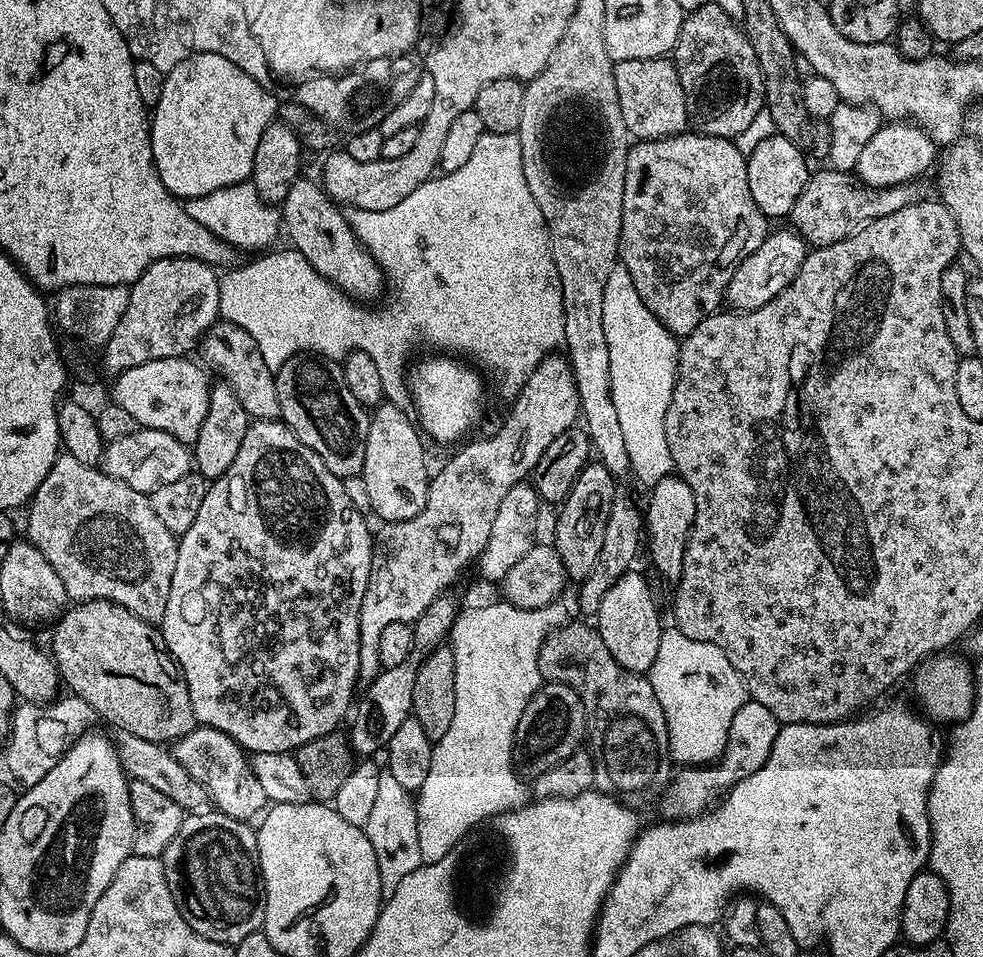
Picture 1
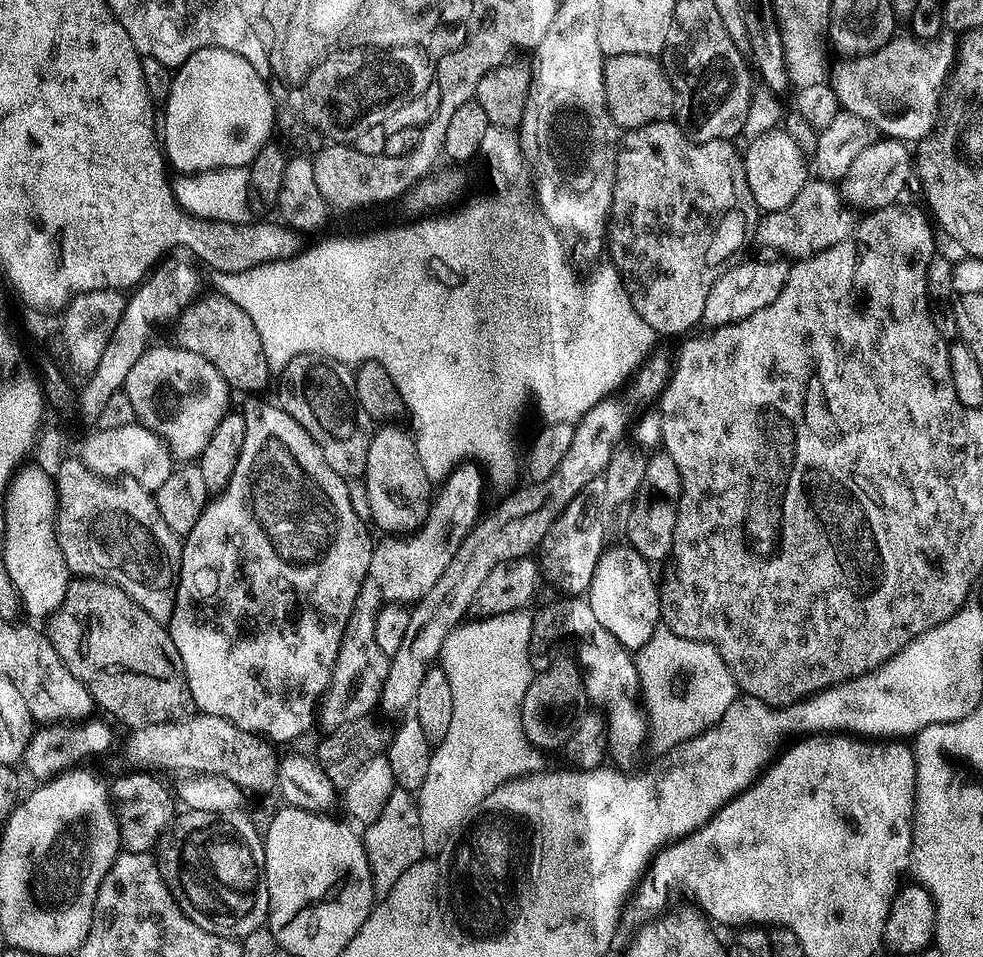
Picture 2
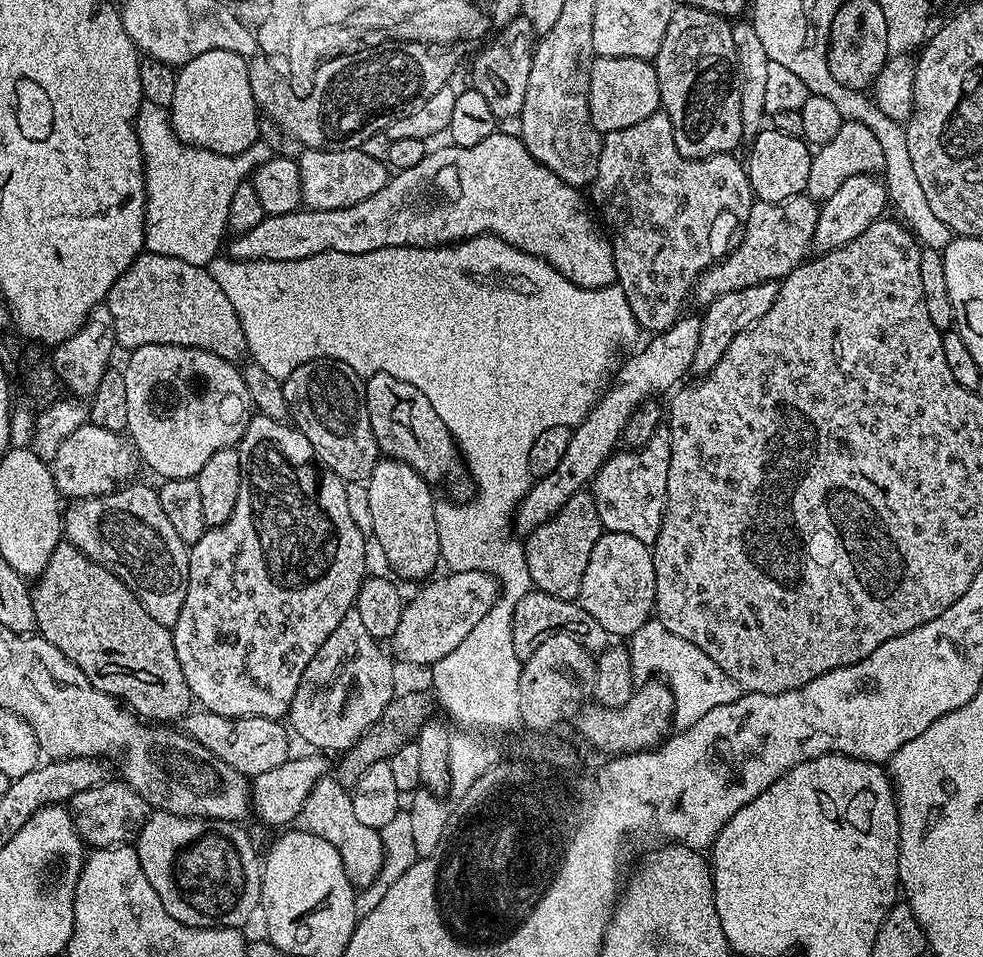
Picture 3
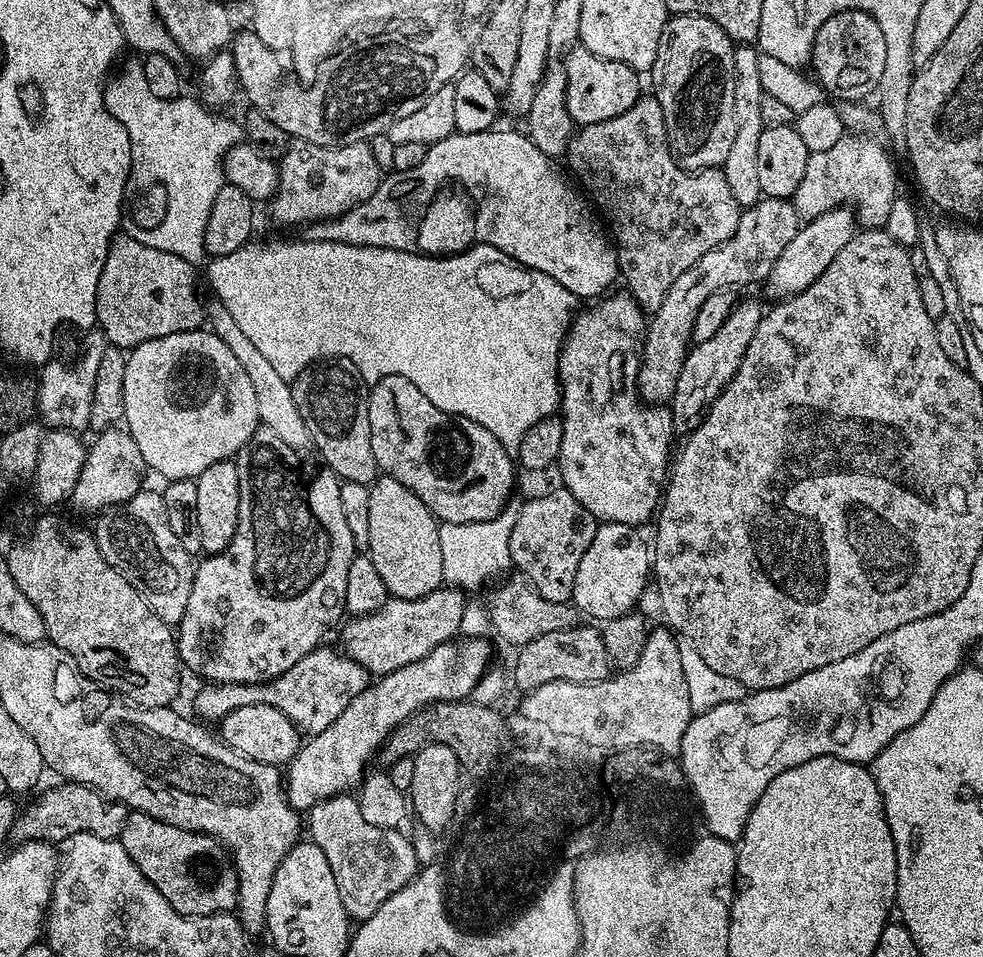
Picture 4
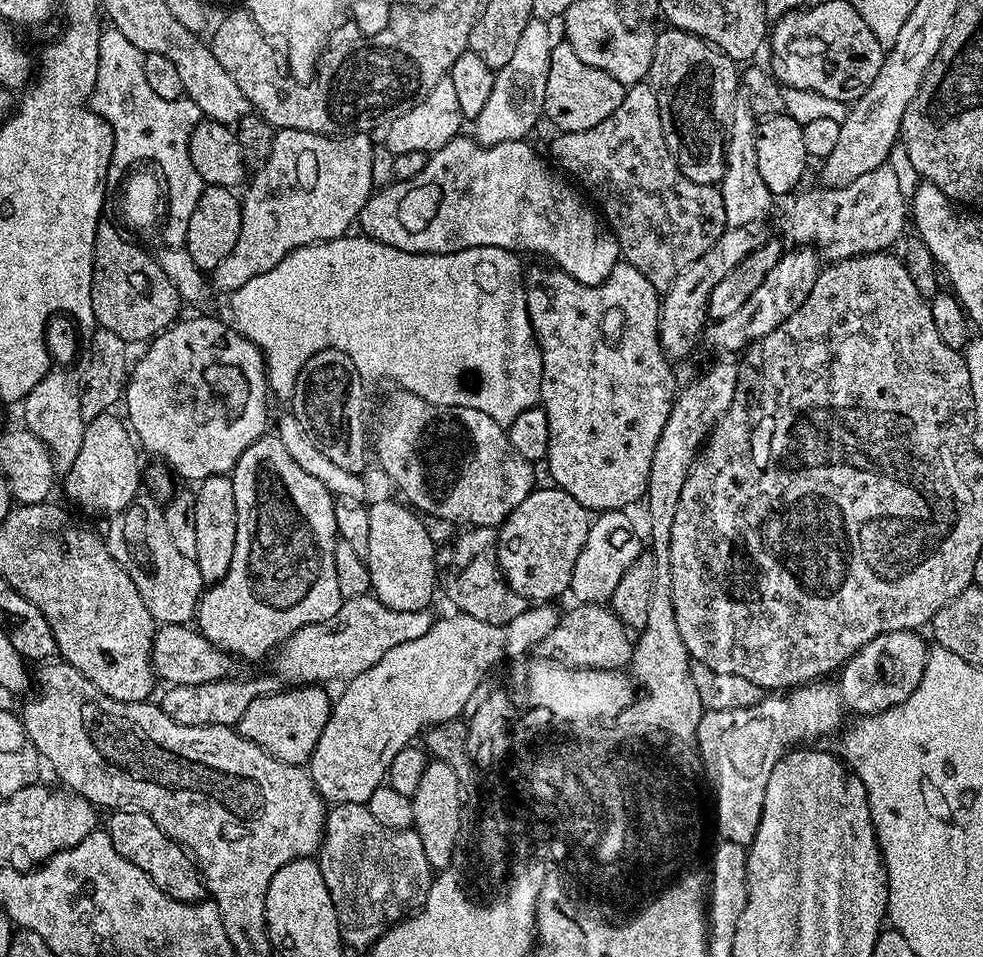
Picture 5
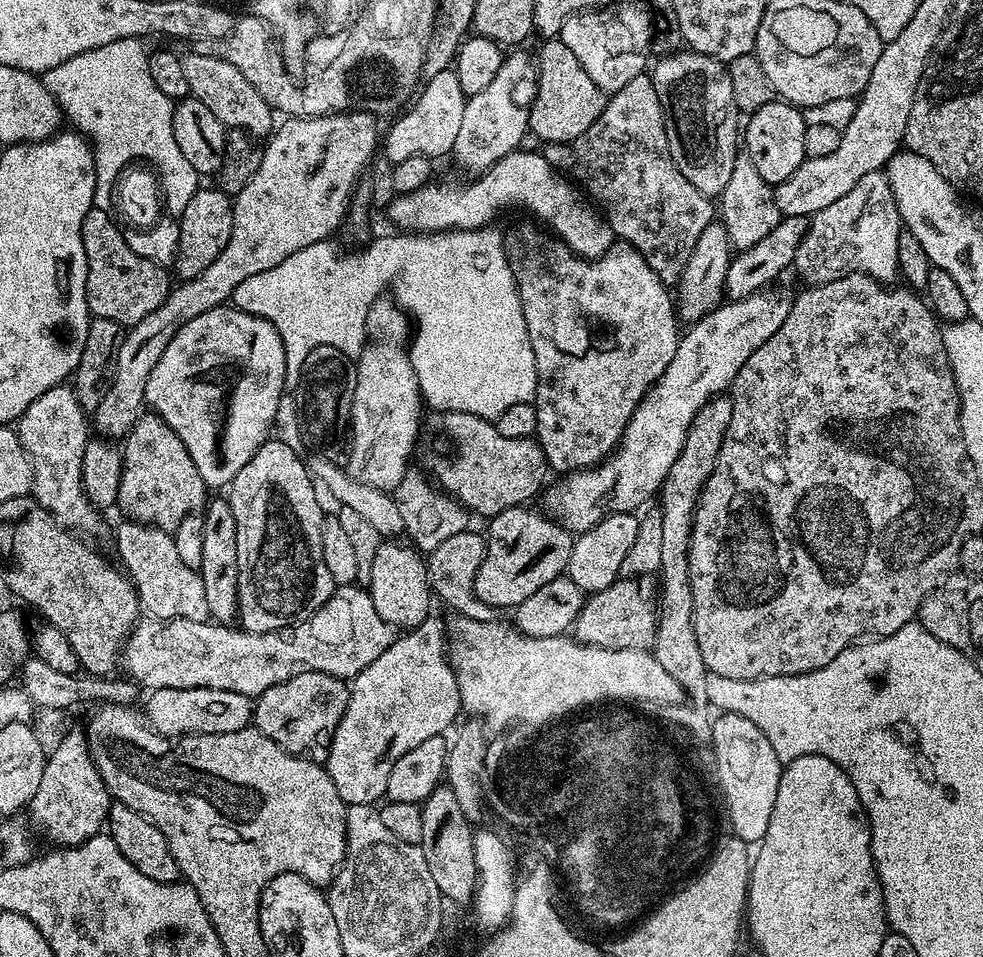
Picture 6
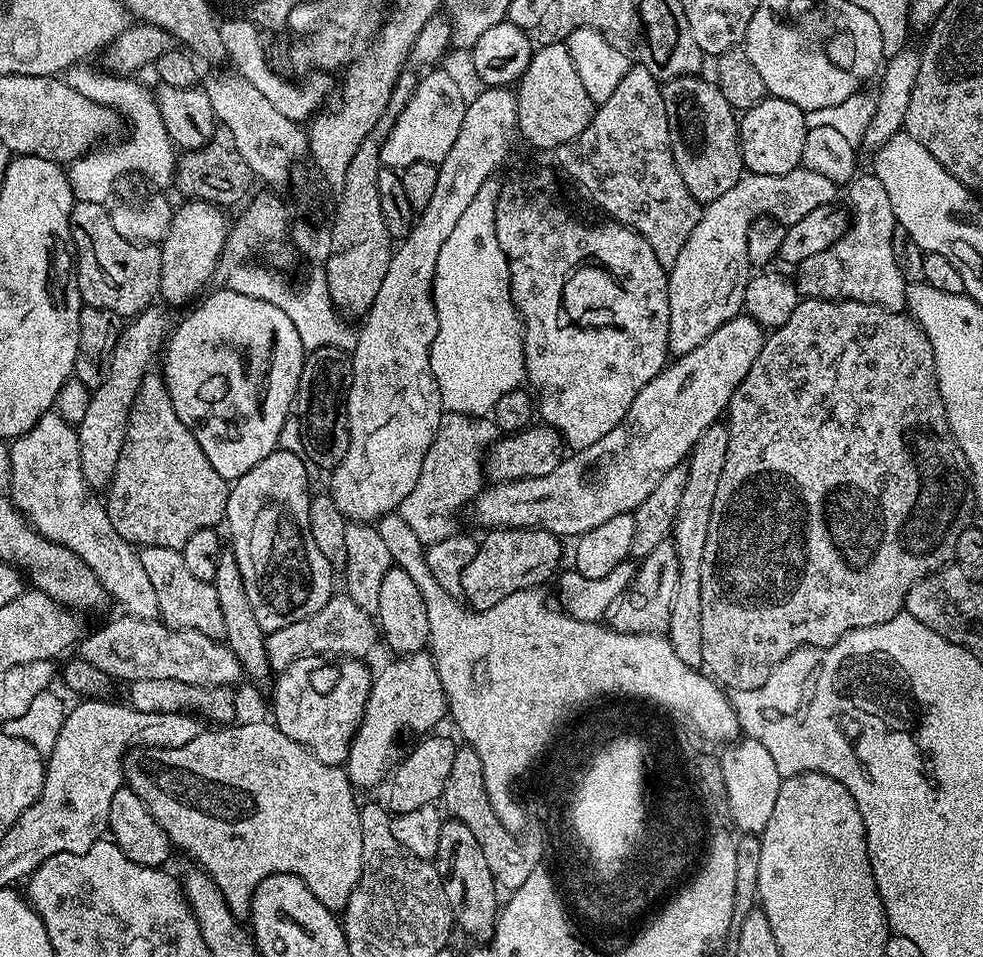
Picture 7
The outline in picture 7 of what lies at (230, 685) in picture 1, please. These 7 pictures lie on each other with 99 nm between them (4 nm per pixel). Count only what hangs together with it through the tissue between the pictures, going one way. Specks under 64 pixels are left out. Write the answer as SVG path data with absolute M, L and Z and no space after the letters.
M280 446L266 454L258 466L246 470L228 489L224 515L232 535L230 551L241 571L251 609L265 634L310 618L334 595L333 566L322 558L310 534L312 496L308 492L308 471L309 465L299 451L287 452Z

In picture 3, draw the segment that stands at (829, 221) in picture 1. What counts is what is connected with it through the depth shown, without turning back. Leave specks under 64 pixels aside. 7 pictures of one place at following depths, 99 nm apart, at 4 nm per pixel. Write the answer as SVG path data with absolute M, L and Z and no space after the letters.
M806 194L786 198L782 202L762 202L756 200L752 205L750 214L744 219L742 231L735 241L734 247L722 260L716 261L696 279L696 285L690 293L691 299L697 300L700 306L713 304L722 294L734 294L734 290L746 290L746 286L758 286L767 280L781 281L795 270L799 264L804 263L812 248L814 226L818 226L820 209L817 201Z

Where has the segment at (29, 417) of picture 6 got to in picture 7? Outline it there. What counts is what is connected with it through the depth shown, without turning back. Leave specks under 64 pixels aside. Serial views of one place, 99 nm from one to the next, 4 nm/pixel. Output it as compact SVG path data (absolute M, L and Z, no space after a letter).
M53 410L40 419L26 434L11 441L10 479L7 491L12 504L28 518L38 534L54 540L78 554L102 582L109 597L121 604L134 618L155 620L160 615L154 586L142 567L139 551L128 543L108 517L107 507L93 494L82 478L78 434Z

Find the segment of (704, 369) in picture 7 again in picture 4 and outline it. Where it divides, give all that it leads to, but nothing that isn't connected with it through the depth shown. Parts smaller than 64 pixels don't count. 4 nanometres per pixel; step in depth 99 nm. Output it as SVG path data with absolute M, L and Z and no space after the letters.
M848 206L831 208L826 214L801 223L794 238L790 238L786 250L782 250L778 262L774 262L774 270L770 270L768 275L766 287L773 296L771 299L779 302L806 290L806 286L810 286L810 282L814 282L818 274L822 274L822 270L830 266L830 262L834 262L834 254L840 253L842 246L846 246L846 242L850 242L850 238L855 236L857 231L855 211Z

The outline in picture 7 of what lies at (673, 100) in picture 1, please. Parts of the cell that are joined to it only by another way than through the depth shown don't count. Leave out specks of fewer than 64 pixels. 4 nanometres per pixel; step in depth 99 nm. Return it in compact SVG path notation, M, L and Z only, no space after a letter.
M552 42L535 49L530 58L530 66L520 75L516 94L516 128L524 135L528 144L536 148L555 150L568 144L592 120L594 105L590 94L582 87L578 70L570 59L567 43Z

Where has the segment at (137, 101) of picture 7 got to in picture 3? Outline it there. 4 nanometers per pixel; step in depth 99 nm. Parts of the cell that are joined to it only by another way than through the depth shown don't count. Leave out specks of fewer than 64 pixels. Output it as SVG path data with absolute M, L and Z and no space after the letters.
M147 102L141 103L134 123L144 159L145 249L166 254L170 258L182 258L182 262L190 262L203 268L211 260L215 260L221 251L220 239L226 236L230 198L234 198L234 190L238 190L238 186L251 177L253 169L262 159L262 153L259 152L259 147L253 146L247 152L240 152L236 156L223 156L220 152L184 144L172 129L169 109Z

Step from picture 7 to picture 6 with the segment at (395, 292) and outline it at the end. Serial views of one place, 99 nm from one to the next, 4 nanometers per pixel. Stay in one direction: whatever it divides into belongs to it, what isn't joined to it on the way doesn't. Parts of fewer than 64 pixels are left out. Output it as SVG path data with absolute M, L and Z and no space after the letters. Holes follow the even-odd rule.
M516 50L505 55L502 66L498 66L498 74L490 78L490 86L478 90L478 94L467 97L462 110L462 127L458 130L458 138L454 138L451 155L465 168L468 174L479 174L494 166L511 152L517 151L529 135L528 119L532 103L538 90L535 59L526 53ZM395 299L374 301L368 311L367 335L371 342L365 343L356 360L356 389L346 470L364 485L392 492L410 469L408 459L411 456L413 459L417 451L426 405L408 349L410 317Z

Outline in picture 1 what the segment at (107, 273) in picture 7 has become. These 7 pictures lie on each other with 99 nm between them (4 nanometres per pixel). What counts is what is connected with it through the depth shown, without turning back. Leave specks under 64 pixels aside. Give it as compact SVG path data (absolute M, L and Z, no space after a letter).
M217 319L202 337L203 348L205 360L203 363L213 373L216 371L220 375L217 377L223 383L230 385L234 394L238 394L238 402L242 402L242 410L246 410L249 418L274 420L279 417L280 407L274 369L266 366L266 358L262 358L262 350L258 350L258 342L254 342L254 338L246 334L246 330L242 330L236 324L231 324L229 320Z

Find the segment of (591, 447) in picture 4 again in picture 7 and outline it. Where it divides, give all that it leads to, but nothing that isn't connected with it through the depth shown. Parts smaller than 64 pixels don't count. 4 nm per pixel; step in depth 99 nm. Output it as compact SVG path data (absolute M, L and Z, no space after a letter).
M532 168L529 172L516 172L507 181L501 183L498 202L496 203L496 237L502 254L506 254L506 262L510 270L510 290L512 301L520 313L520 322L524 326L524 370L527 383L532 383L534 404L538 416L564 439L569 449L575 450L594 446L598 438L606 438L622 418L626 418L626 410L630 410L630 402L638 398L638 390L646 386L646 382L654 379L669 363L668 335L670 334L670 298L668 297L668 273L654 258L654 250L650 250L650 242L642 238L625 224L604 222L608 224L583 224L570 209L564 205L560 197L560 184L556 181L557 173L548 168Z

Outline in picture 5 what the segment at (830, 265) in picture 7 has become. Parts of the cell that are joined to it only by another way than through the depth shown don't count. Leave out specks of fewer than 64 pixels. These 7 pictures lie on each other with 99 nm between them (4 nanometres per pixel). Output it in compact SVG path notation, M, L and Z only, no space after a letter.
M888 163L841 188L819 187L809 192L801 191L795 197L792 236L797 245L815 248L825 261L849 260L865 256L867 252L883 252L905 235L904 220L906 224L910 208L898 187L897 175Z

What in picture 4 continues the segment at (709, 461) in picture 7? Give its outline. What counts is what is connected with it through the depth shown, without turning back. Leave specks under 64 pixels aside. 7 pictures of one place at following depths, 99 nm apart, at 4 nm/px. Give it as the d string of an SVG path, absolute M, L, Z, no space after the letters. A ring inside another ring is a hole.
M741 299L711 338L701 344L693 343L688 349L686 362L682 362L682 374L678 374L678 386L674 386L670 401L672 426L677 433L687 434L700 425L705 412L734 378L738 366L742 366L746 346L750 346L750 338L754 338L765 315L765 309L760 309L758 301ZM659 627L649 631L646 646L642 646L642 658L638 658L632 668L609 675L607 680L595 680L589 684L565 680L546 682L523 697L524 701L518 709L519 715L530 722L546 726L546 730L580 736L581 739L589 740L589 743L609 747L649 743L665 748L668 752L680 751L686 726L690 726L694 713L690 706L690 690L686 690L686 674L682 674L681 641L667 627Z

